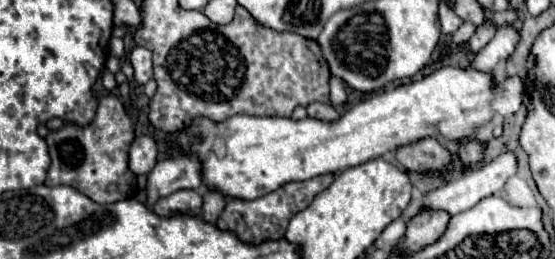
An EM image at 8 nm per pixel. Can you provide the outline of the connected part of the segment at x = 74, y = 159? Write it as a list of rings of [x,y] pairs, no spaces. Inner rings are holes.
[[[115,95],[101,97],[97,115],[91,125],[65,125],[63,129],[47,135],[51,167],[45,183],[49,187],[71,185],[91,201],[101,205],[133,197],[137,193],[137,181],[127,167],[127,151],[133,137],[133,123],[123,103]]]

